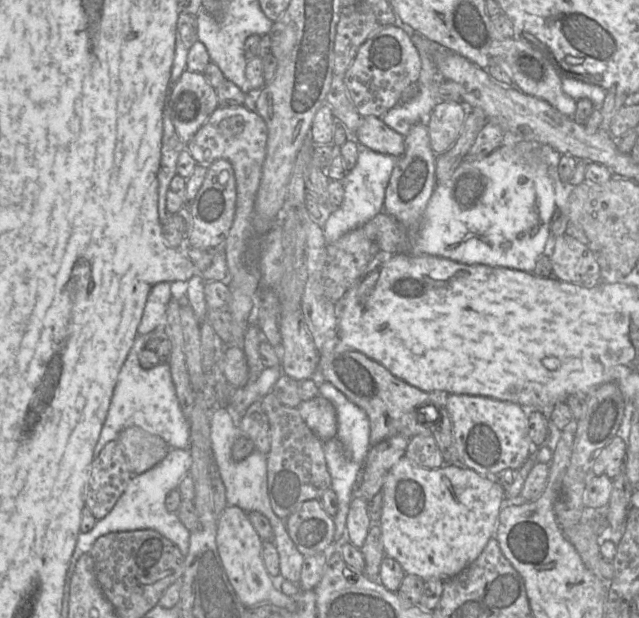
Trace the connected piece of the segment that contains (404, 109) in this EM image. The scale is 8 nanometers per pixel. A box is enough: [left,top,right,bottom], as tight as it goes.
[382,32,440,136]

